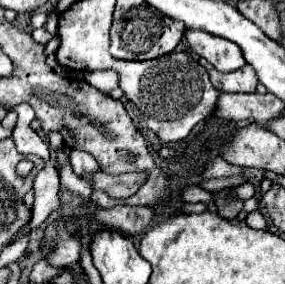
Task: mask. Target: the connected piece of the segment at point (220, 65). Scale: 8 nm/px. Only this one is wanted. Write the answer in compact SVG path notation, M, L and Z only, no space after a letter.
M186 30L186 40L190 48L206 58L218 72L232 72L240 66L244 66L244 54L240 54L240 48L234 42L228 42L226 38L212 36L200 30Z

